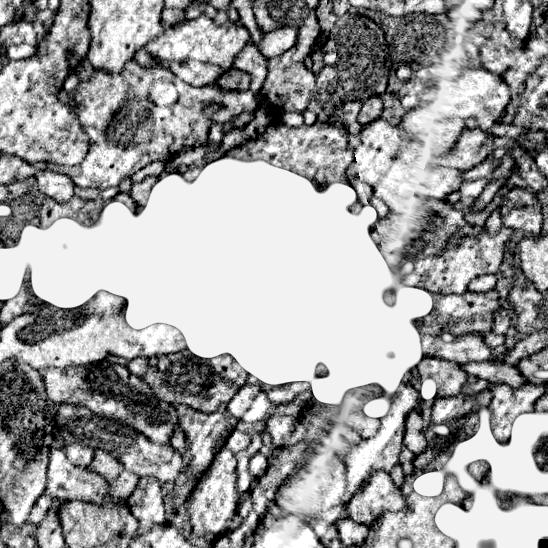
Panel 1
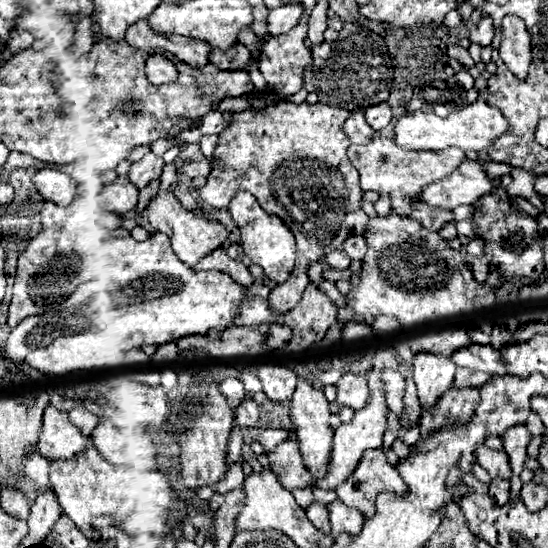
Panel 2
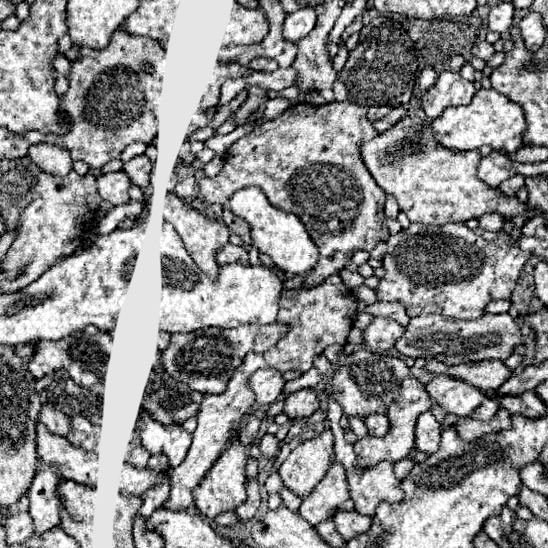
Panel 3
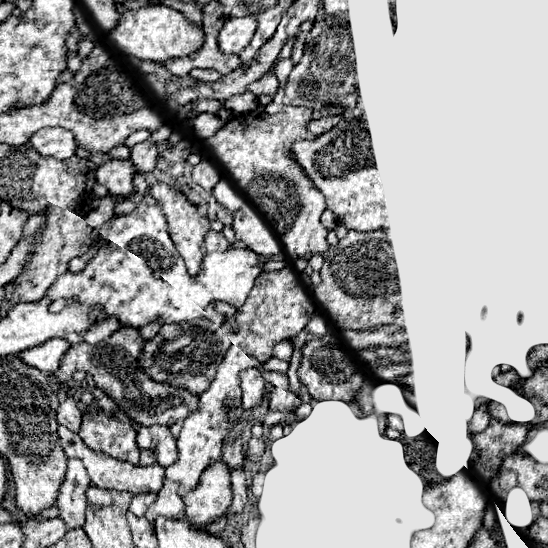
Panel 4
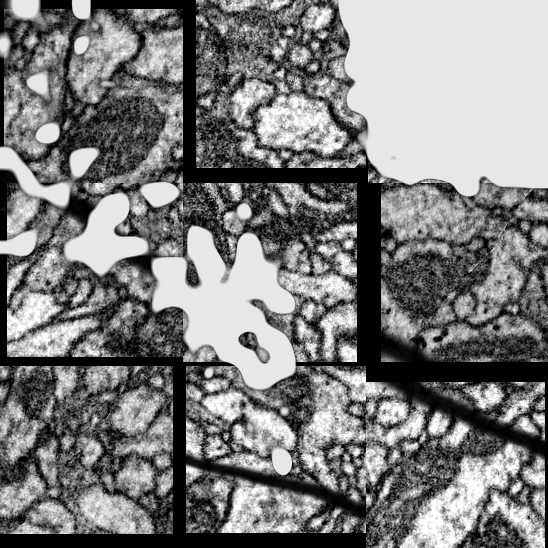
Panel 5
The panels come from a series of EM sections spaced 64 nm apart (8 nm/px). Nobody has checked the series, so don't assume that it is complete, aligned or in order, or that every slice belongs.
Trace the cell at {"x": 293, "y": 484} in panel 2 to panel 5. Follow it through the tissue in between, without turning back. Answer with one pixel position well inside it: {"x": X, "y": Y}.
{"x": 137, "y": 410}

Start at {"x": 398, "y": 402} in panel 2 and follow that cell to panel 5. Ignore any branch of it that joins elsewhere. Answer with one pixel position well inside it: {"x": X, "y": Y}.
{"x": 441, "y": 419}

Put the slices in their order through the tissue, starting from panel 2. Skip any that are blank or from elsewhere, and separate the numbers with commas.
2, 1, 3, 4, 5

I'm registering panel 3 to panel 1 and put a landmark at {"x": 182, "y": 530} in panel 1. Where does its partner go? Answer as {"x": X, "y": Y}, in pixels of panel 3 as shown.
{"x": 185, "y": 508}

